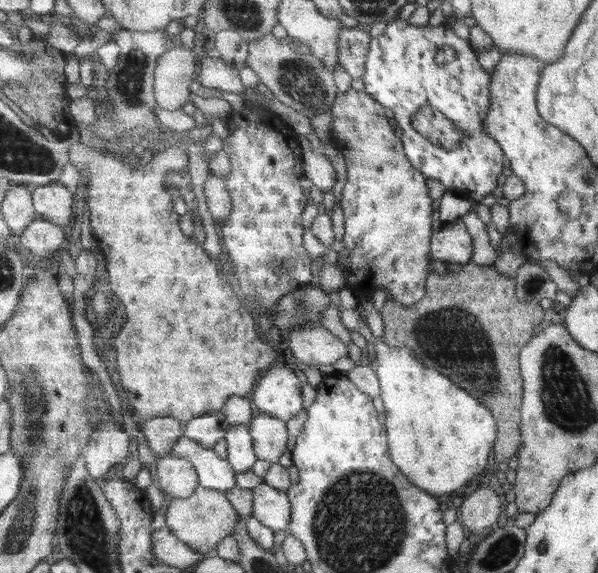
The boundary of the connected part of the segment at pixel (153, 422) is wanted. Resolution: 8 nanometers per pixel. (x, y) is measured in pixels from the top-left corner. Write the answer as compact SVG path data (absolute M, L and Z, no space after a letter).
M154 417L143 424L149 446L159 459L172 455L173 447L184 436L184 423L172 417Z

